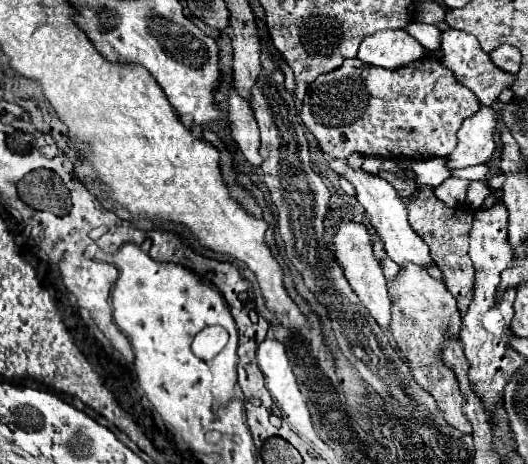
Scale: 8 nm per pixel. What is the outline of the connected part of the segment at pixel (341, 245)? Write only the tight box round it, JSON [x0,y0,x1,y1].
[333,221,391,331]

